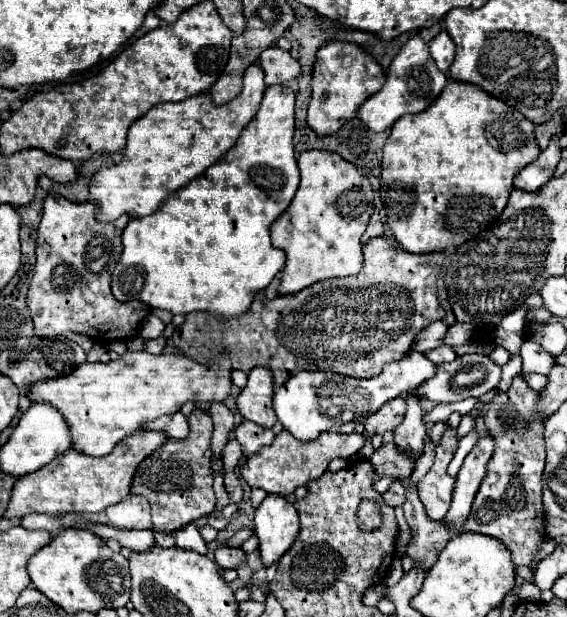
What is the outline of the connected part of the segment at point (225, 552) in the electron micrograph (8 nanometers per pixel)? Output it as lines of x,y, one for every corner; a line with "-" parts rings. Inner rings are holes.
220,546
214,550
214,560
222,570
228,568
238,568
240,564
246,562
246,554
240,548
230,548
230,546

